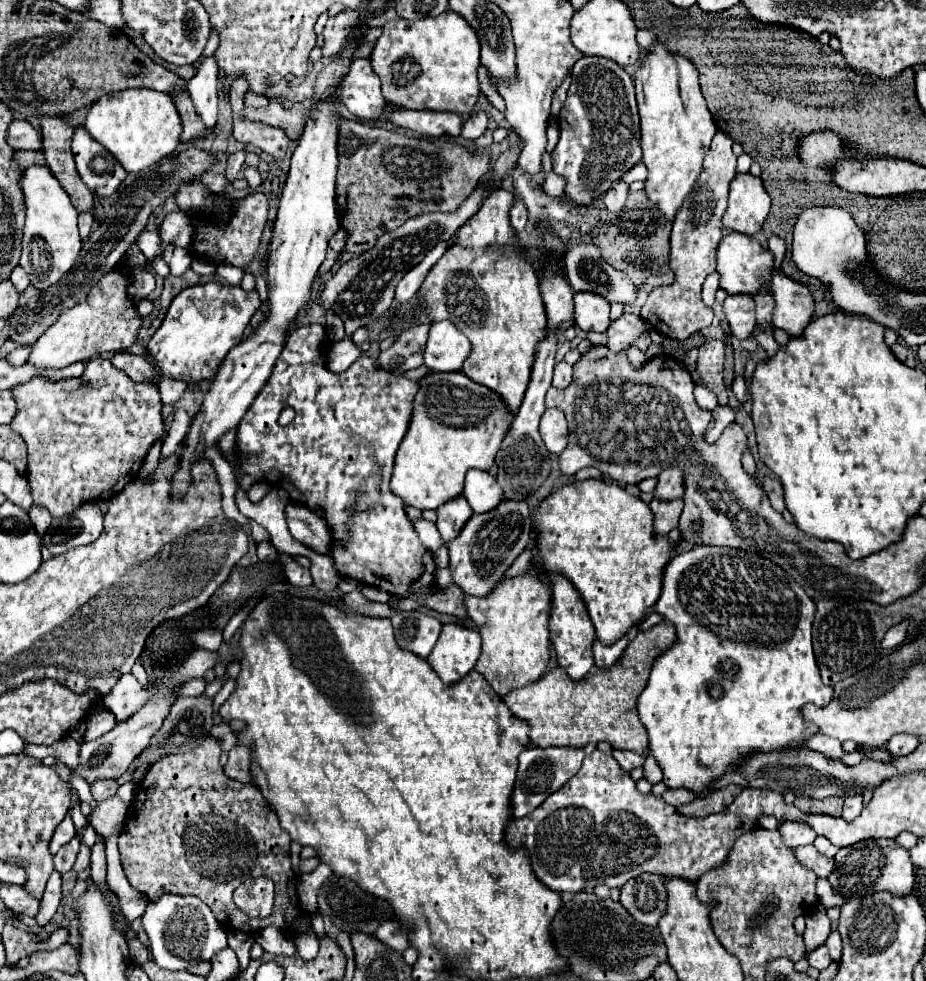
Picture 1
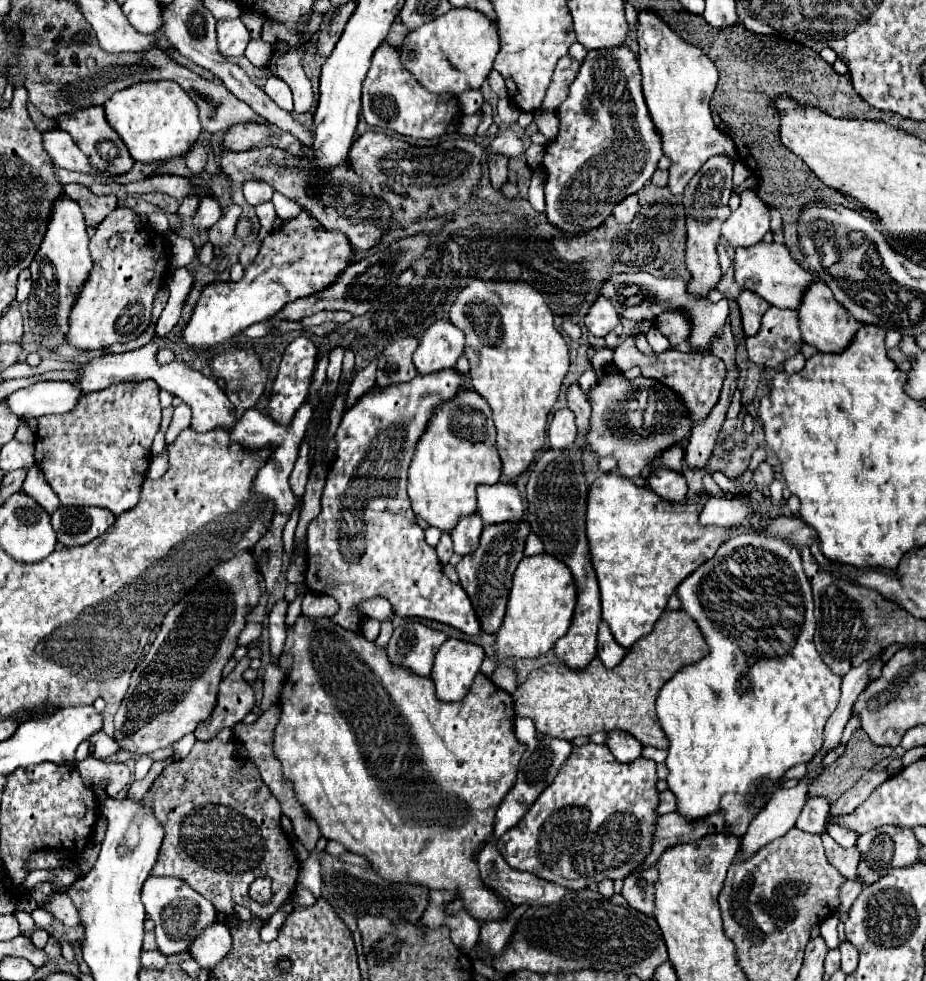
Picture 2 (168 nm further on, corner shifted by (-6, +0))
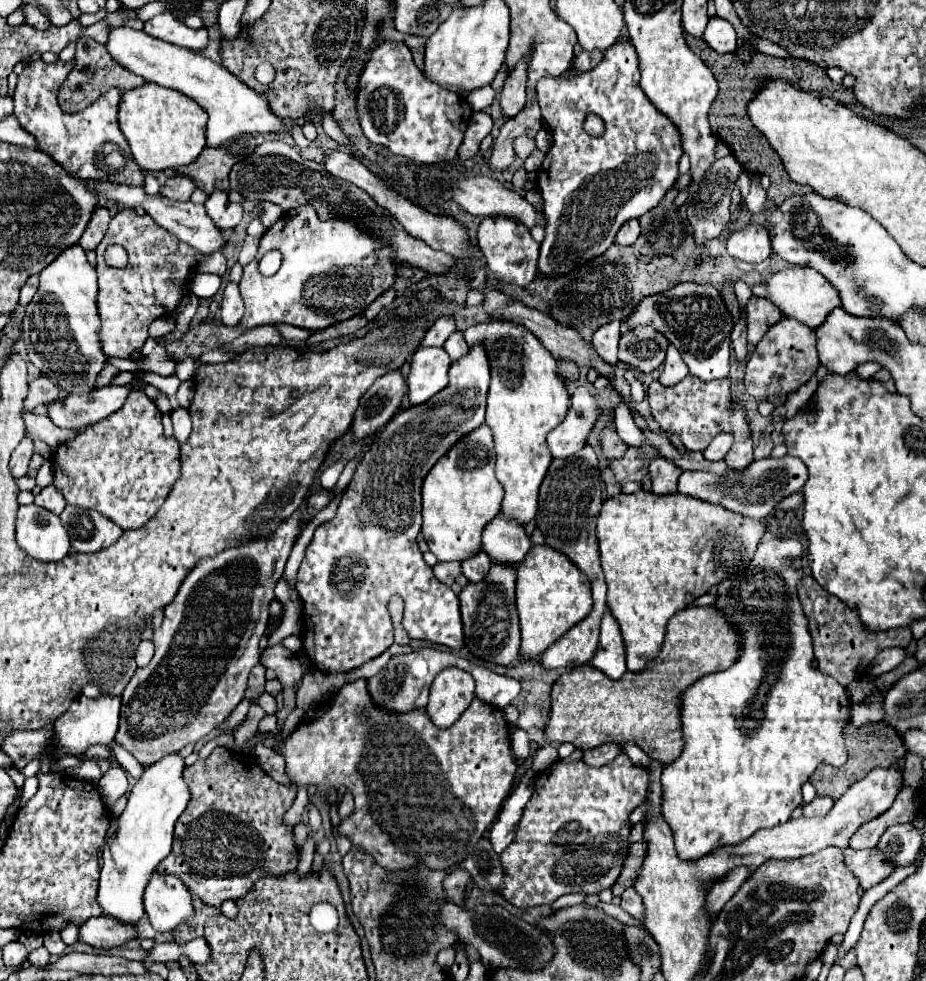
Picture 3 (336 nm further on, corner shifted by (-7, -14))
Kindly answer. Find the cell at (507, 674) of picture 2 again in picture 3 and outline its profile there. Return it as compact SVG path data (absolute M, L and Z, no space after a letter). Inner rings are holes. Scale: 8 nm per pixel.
M531 546L525 560L517 566L517 612L521 626L521 656L533 660L555 638L563 636L571 626L581 622L591 612L591 586L585 574L575 570L575 566L561 552L549 546Z

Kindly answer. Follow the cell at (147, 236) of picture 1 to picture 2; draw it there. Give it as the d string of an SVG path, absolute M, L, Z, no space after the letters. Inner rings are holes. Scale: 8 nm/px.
M172 234L170 238L170 258L172 266L188 266L196 258L196 246L190 238L182 238L178 234Z

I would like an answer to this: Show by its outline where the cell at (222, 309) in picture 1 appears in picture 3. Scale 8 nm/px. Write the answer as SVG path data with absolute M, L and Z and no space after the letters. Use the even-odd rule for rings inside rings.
M301 206L299 210L287 210L263 234L255 260L243 268L241 298L245 302L245 314L237 326L243 330L251 330L267 324L291 324L317 332L361 314L379 294L383 294L393 284L393 278L395 278L395 264L391 252L387 252L387 248L375 242L369 234L359 230L359 226L355 226L353 222L343 222L343 220L321 222L311 206ZM271 250L279 250L283 254L283 264L277 270L277 274L265 278L259 274L257 264L263 258L263 254Z

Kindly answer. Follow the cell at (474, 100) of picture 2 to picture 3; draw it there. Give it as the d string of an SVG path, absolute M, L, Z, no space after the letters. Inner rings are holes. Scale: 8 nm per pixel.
M483 86L483 88L479 88L479 90L475 90L475 92L471 92L469 96L467 96L467 102L469 102L469 106L473 108L473 112L481 112L481 110L487 110L489 106L491 106L491 102L493 102L493 88L491 86Z

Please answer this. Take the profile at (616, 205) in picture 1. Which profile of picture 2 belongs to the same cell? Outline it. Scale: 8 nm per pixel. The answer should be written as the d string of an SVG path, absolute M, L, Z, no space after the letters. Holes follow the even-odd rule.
M628 196L626 200L622 200L622 204L618 204L618 208L614 208L614 218L618 222L630 222L636 216L638 210L638 196Z

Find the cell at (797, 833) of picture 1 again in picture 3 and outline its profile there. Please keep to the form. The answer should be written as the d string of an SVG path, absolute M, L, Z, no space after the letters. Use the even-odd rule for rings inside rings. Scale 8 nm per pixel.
M815 796L813 802L803 804L803 816L805 816L805 818L825 816L831 808L833 808L833 800L831 800L831 798L827 798L827 796Z

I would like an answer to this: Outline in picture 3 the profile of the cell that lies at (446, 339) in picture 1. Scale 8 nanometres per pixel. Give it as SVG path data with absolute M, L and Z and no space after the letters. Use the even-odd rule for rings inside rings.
M421 348L415 352L407 378L411 404L423 404L447 386L451 358L443 348Z

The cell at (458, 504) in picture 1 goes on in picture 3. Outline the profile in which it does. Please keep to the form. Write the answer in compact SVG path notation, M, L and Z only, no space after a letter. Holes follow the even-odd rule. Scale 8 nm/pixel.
M479 550L479 554L473 554L471 558L461 562L461 572L467 576L469 582L479 582L487 574L491 566L491 560L487 558L485 550Z

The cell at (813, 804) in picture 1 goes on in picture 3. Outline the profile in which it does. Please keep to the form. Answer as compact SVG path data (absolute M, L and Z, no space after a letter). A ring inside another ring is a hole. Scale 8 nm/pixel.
M849 722L843 730L843 736L845 736L845 746L847 746L847 754L849 754L847 762L839 768L829 766L829 764L821 764L809 778L809 782L815 786L817 794L829 796L833 800L837 800L849 786L859 782L861 778L865 778L873 768L889 768L899 758L905 756L903 740L897 736L897 732L893 728L885 726L883 722L869 722L863 726L855 726Z

